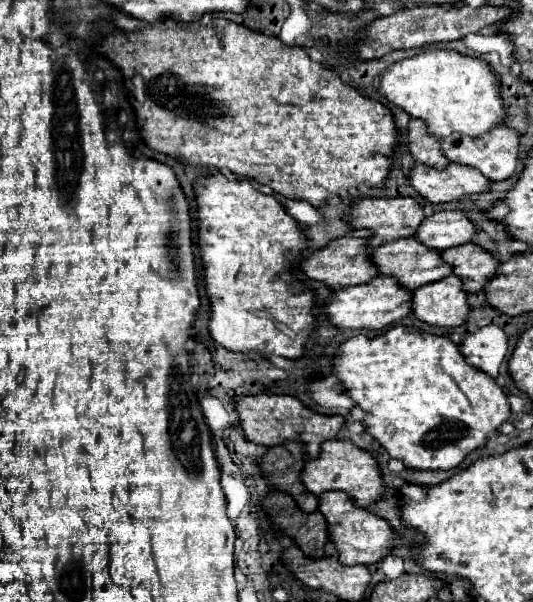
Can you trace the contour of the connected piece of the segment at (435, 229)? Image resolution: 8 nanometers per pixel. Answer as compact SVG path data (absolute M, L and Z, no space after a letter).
M444 210L426 216L418 228L416 238L436 250L448 250L470 242L480 228L462 210Z

